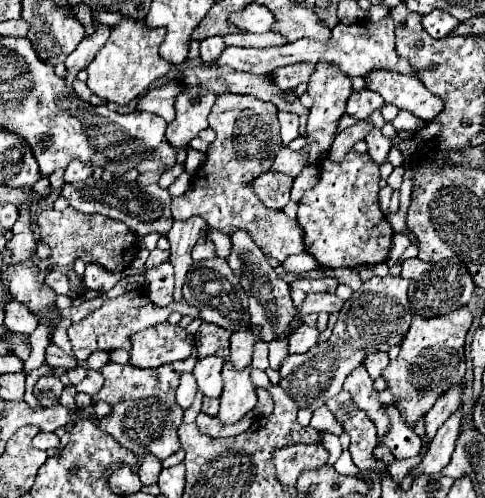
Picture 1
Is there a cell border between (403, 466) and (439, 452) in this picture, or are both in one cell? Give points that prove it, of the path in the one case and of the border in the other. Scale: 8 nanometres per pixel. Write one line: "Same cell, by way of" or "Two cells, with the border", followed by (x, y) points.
Two cells, with the border (411, 473), (412, 470), (422, 462), (421, 455)

